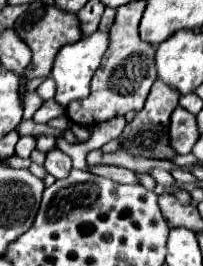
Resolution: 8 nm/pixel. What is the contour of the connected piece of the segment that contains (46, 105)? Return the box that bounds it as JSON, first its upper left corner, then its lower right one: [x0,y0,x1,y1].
[33,99,65,124]

